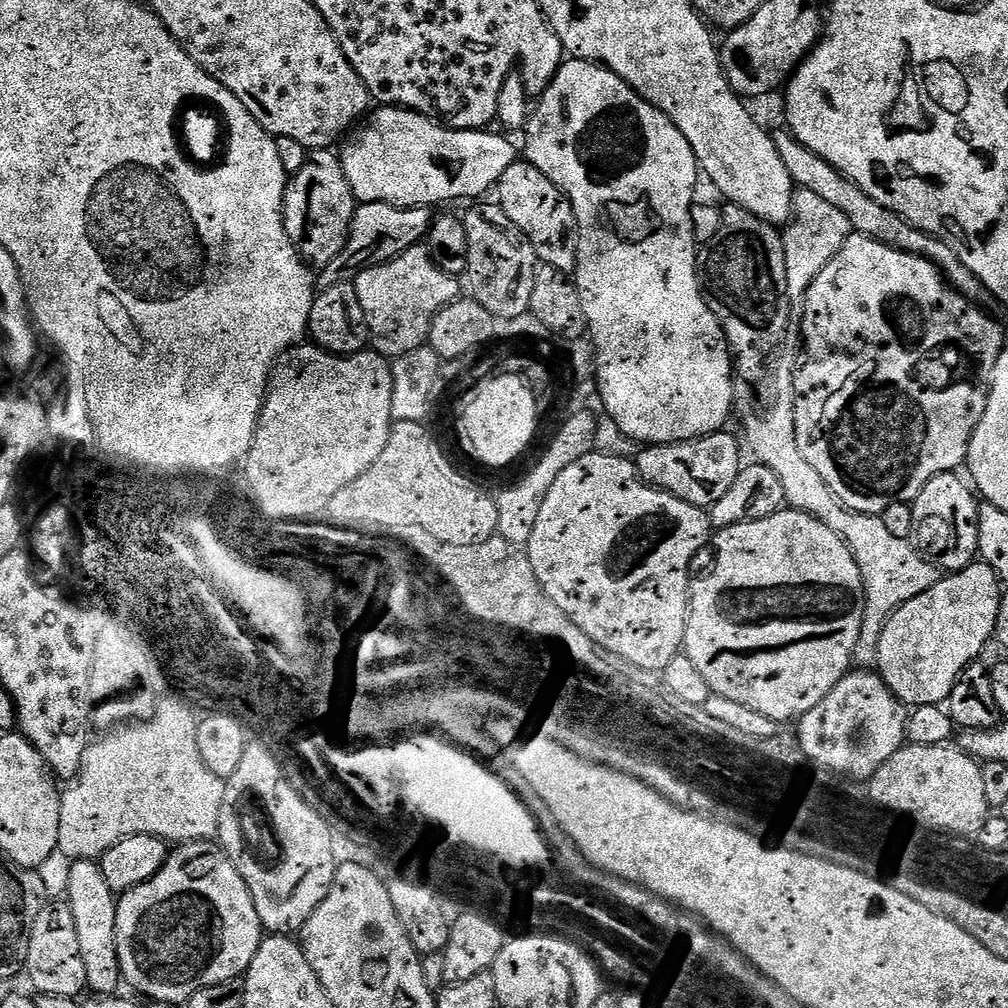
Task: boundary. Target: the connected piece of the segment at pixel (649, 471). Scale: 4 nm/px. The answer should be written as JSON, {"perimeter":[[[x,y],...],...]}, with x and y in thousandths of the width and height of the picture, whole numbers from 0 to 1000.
{"perimeter":[[[715,427],[694,437],[682,437],[679,440],[639,442],[629,452],[631,468],[646,484],[665,490],[677,498],[685,498],[685,502],[689,504],[701,506],[723,488],[724,482],[728,482],[728,474],[732,474],[736,463],[736,440],[731,434],[730,437],[722,427]]]}

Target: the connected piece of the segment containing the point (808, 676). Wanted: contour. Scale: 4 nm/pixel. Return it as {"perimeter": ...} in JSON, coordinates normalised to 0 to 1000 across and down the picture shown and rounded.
{"perimeter":[[[779,506],[764,510],[764,514],[715,524],[709,529],[708,544],[709,540],[710,557],[706,560],[706,568],[695,575],[688,574],[685,579],[678,650],[683,651],[688,661],[692,661],[692,666],[696,668],[696,673],[700,673],[707,688],[725,692],[736,700],[744,700],[744,704],[752,704],[752,708],[771,716],[793,715],[795,710],[808,704],[808,700],[812,700],[812,696],[815,696],[815,692],[819,692],[819,688],[823,688],[823,685],[827,685],[831,676],[846,662],[849,638],[857,616],[857,578],[851,558],[841,544],[841,539],[827,526],[823,526],[823,522],[819,522],[814,516],[809,516],[804,510],[789,506]]]}

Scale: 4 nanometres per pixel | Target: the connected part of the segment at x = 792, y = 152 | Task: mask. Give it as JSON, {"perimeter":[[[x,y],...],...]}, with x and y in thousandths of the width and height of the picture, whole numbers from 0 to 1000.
{"perimeter":[[[775,129],[774,132],[769,132],[768,138],[776,161],[780,161],[780,169],[784,169],[787,184],[793,185],[797,189],[812,192],[812,196],[815,196],[815,200],[823,200],[823,204],[831,204],[831,208],[835,208],[835,212],[839,212],[846,231],[859,236],[867,236],[887,248],[919,256],[933,267],[938,278],[948,289],[953,290],[962,299],[971,299],[971,294],[977,293],[975,280],[966,272],[962,272],[962,268],[958,268],[958,264],[954,264],[950,252],[946,252],[946,248],[942,248],[942,244],[938,244],[923,232],[903,224],[903,220],[899,220],[899,216],[887,212],[885,208],[879,208],[879,204],[871,204],[871,200],[867,200],[867,196],[860,194],[846,179],[837,176],[826,163],[819,161],[814,155],[793,143],[785,131]]]}

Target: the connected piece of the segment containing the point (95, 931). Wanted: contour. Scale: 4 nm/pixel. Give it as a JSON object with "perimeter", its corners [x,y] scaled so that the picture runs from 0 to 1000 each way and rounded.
{"perimeter":[[[76,853],[69,863],[65,895],[73,907],[73,920],[77,922],[77,938],[81,942],[81,955],[85,958],[86,983],[99,990],[107,990],[121,980],[117,938],[115,938],[116,886],[105,879],[98,856],[93,853]]]}

